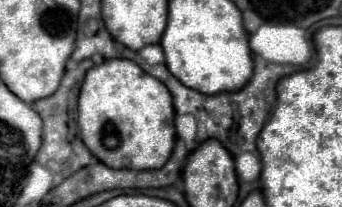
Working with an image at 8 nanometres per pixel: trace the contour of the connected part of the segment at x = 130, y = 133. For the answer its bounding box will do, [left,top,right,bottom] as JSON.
[78,58,176,170]

